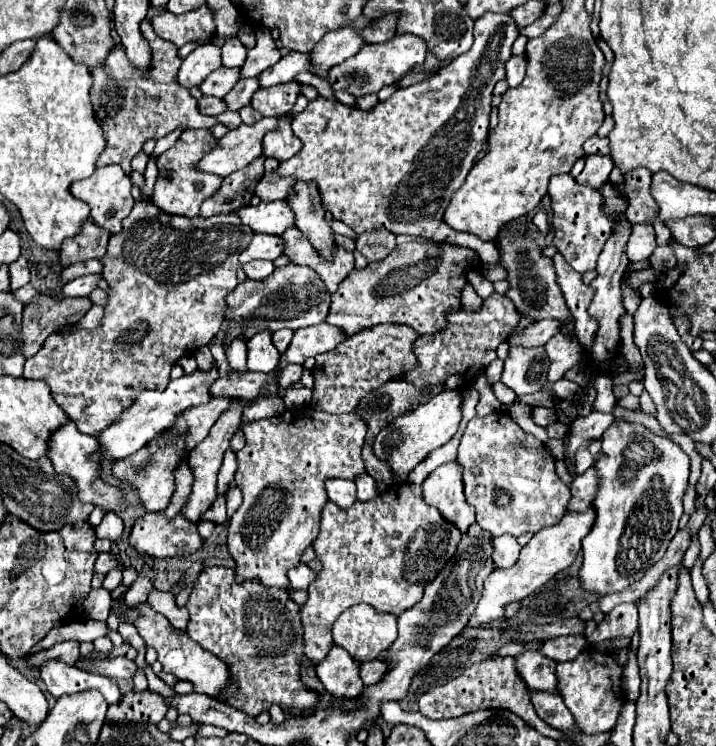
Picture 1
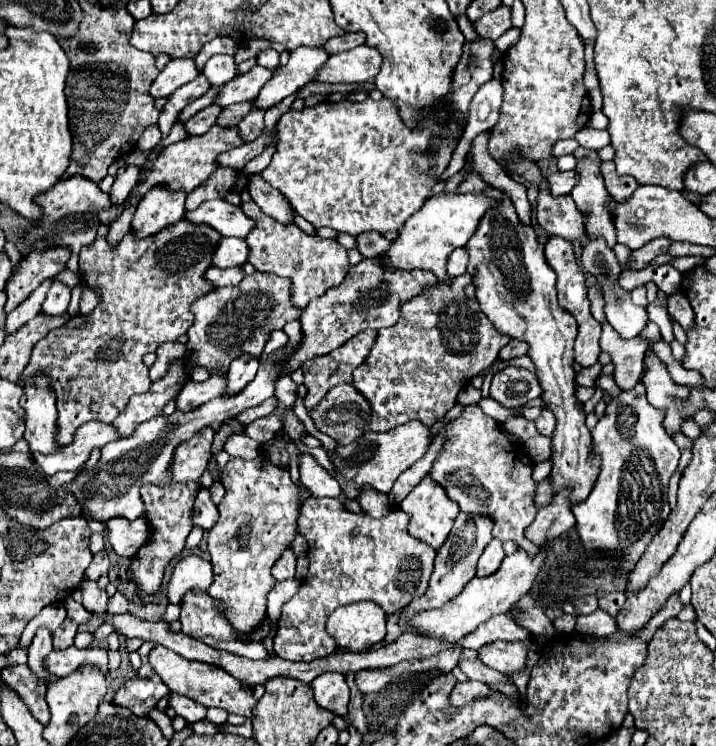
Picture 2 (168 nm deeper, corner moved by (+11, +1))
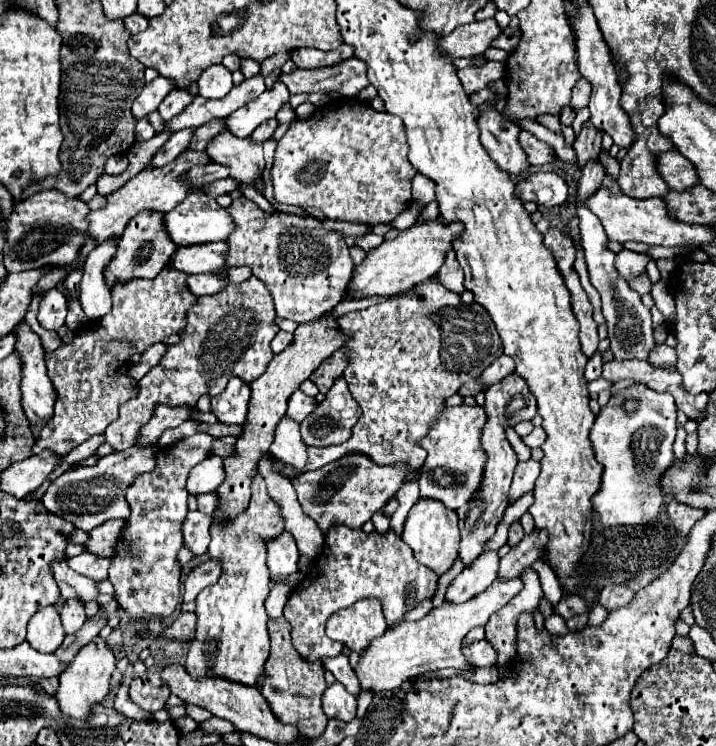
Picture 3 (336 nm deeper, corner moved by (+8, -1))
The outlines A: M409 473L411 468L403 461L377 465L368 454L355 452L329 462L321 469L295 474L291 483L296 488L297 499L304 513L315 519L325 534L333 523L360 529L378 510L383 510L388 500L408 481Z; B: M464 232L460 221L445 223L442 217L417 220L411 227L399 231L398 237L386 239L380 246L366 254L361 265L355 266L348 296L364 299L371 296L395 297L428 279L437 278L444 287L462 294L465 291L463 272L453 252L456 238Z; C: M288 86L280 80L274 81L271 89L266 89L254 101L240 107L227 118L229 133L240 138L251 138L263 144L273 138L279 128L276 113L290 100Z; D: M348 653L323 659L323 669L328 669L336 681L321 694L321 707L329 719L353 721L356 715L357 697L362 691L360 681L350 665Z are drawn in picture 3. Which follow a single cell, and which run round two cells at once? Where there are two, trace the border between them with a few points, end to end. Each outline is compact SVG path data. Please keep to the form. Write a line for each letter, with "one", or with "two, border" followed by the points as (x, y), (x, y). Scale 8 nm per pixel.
A: one
B: two, border (452, 250), (445, 256), (436, 274), (437, 277)
C: two, border (275, 118), (272, 117), (265, 120), (249, 137)
D: two, border (336, 681), (346, 689), (356, 698)

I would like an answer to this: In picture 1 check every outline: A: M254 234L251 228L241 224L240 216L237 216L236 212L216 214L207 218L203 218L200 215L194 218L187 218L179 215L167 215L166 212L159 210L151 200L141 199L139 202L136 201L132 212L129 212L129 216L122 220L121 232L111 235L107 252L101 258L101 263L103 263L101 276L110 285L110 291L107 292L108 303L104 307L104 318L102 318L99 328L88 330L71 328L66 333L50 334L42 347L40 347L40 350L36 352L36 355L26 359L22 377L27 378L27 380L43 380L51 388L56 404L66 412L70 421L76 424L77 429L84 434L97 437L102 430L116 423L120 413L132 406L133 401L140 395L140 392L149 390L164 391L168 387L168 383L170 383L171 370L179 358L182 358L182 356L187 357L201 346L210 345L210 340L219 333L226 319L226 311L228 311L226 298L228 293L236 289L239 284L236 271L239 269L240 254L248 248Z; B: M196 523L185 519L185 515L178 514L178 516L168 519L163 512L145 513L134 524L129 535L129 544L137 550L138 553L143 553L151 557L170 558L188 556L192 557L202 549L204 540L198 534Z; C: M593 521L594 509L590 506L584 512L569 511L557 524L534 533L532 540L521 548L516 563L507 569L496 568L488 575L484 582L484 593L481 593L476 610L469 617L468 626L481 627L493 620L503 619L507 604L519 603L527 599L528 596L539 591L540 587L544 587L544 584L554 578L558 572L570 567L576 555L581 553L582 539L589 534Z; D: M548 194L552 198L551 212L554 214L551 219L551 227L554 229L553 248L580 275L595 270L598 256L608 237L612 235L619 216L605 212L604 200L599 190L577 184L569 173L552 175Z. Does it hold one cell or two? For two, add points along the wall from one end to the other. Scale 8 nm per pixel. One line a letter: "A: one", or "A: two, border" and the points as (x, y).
A: one
B: one
C: one
D: one

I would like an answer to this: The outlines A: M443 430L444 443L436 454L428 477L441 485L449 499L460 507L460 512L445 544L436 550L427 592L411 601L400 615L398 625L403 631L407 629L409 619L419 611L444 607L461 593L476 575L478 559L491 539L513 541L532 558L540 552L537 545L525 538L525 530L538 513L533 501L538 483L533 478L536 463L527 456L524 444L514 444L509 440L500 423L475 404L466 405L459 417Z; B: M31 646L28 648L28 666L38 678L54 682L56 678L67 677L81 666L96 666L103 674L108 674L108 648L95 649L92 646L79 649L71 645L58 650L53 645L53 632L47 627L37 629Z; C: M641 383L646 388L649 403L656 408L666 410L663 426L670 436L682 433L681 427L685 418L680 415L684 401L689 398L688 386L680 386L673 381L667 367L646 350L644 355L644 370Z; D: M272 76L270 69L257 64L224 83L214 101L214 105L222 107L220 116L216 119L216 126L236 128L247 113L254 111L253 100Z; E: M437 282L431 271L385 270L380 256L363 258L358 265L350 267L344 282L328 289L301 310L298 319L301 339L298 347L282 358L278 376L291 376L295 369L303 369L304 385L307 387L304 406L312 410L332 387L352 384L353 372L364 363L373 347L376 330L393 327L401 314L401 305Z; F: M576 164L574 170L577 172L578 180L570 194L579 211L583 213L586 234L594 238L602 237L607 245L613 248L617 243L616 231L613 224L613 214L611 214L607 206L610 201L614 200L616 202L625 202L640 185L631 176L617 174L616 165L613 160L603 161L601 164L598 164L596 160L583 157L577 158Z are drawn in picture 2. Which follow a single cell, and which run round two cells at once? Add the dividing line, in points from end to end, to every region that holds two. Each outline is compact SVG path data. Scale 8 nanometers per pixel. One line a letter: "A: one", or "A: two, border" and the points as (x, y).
A: two, border (460, 511), (488, 514), (493, 519), (491, 534), (494, 537)
B: two, border (53, 647), (44, 657), (43, 666), (56, 677)
C: one
D: two, border (252, 100), (232, 103), (222, 108)
E: two, border (375, 330), (373, 328), (361, 330), (337, 348), (324, 354), (312, 356), (299, 367)
F: two, border (600, 164), (599, 170), (604, 182), (604, 188), (613, 200)

